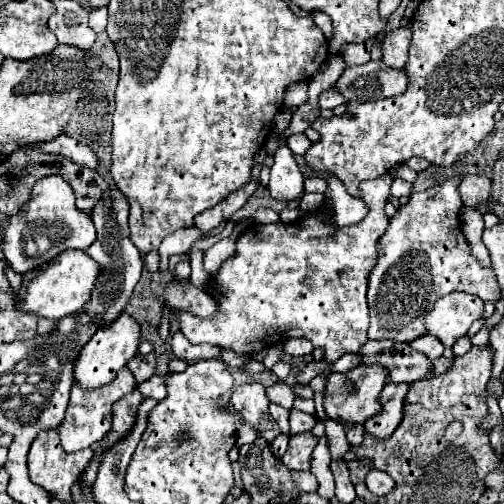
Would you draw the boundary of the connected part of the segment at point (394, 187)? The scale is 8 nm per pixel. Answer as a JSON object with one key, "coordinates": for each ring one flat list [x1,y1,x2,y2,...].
{"coordinates":[[395,178,391,185,390,196,396,198,400,198,402,196,409,196,409,194,411,194,412,186,412,183,400,180,399,178]]}

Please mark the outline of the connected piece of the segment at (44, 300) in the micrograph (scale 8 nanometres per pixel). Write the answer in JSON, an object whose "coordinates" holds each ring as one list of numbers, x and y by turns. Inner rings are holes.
{"coordinates":[[66,250,64,254,58,254,56,258,52,258,52,262,46,264,40,276,38,276,38,270,36,274,32,272,28,274,30,280,24,282,22,288,18,290,18,302,14,306,20,312,30,312,50,320,60,320,64,316,70,316,88,302,98,272,100,272,100,266,96,266,96,262,92,262,92,258,86,252]]}

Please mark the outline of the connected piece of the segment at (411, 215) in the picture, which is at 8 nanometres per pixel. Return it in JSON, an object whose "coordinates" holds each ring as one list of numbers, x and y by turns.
{"coordinates":[[452,176,424,192,412,194,410,202,402,206,396,216,390,220,384,238,378,242,378,262,368,276,368,308,370,308,370,340,398,340,408,342,424,334,424,314,432,310,434,302,450,292,468,292,478,296,484,302,496,304,500,300,500,286,492,268,480,266,476,258,470,256,466,238,460,230,460,192,458,184,462,176]]}

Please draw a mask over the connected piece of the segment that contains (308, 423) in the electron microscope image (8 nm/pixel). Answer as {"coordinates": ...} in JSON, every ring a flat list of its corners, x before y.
{"coordinates":[[290,410,290,436,294,434,302,434,302,432,310,432,316,424,314,416,302,416,302,412,298,410]]}

